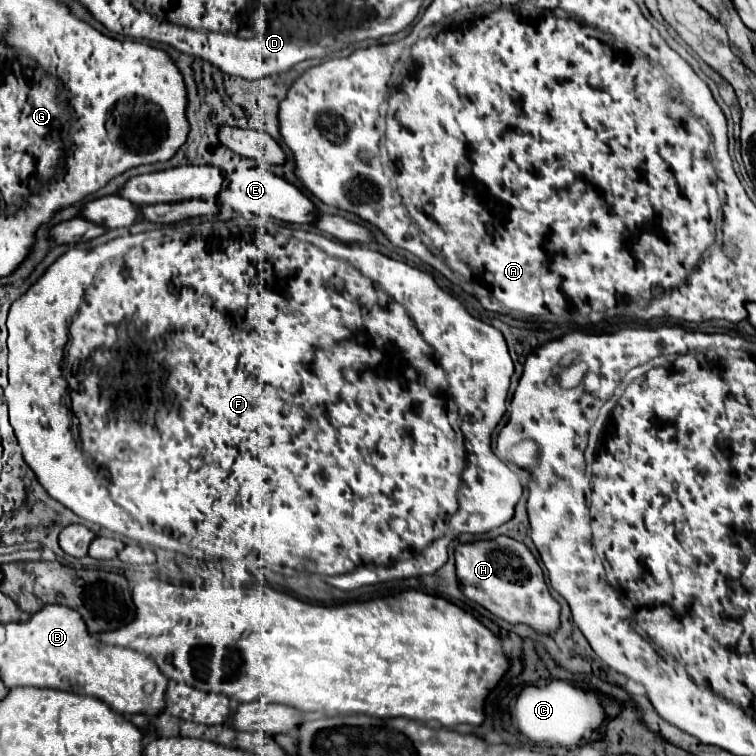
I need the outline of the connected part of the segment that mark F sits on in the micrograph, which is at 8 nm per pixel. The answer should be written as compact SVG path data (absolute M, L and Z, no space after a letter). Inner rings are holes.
M246 219L206 221L198 225L192 223L166 225L158 231L148 231L144 235L146 241L142 243L140 243L140 235L128 235L128 237L112 239L94 249L66 251L10 307L10 315L8 315L8 333L10 333L8 381L10 383L4 391L4 397L10 411L10 425L22 447L24 461L34 471L40 485L48 491L50 497L54 497L64 507L68 507L70 511L74 511L76 515L80 515L90 523L102 525L114 533L126 535L140 543L150 543L154 547L178 551L182 541L184 545L192 549L200 549L202 553L212 555L216 559L244 559L248 553L256 551L264 561L272 565L282 565L296 571L308 571L328 577L348 575L348 579L344 579L344 585L340 587L344 591L352 591L362 585L376 585L382 581L430 575L448 561L448 545L452 543L454 537L458 537L460 533L482 535L512 519L514 507L522 495L522 485L516 473L512 473L494 455L490 445L492 445L492 431L496 429L496 425L500 423L506 411L504 401L510 387L510 375L514 373L514 363L510 359L502 333L492 325L474 319L456 296L438 287L438 283L430 273L414 269L404 261L390 259L378 251L370 251L362 245L348 245L312 231L290 229L290 235L286 235L272 223L262 225L258 221L246 221ZM356 269L360 269L366 277L360 275L360 271ZM428 345L432 345L434 351L440 355L440 363L444 369L434 359L434 351ZM304 381L308 381L310 387L310 395L306 401L298 395ZM318 407L324 409L322 417L318 415ZM226 549L244 549L246 553L224 553Z

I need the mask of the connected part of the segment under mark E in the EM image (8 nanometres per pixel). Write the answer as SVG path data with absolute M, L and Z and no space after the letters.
M260 167L240 169L236 173L228 173L226 179L228 179L226 189L220 193L220 203L224 207L232 207L240 213L248 211L258 217L274 217L284 223L296 223L296 225L306 225L306 223L312 225L316 221L318 215L316 205L298 187L284 181L282 177L276 177L266 169Z

